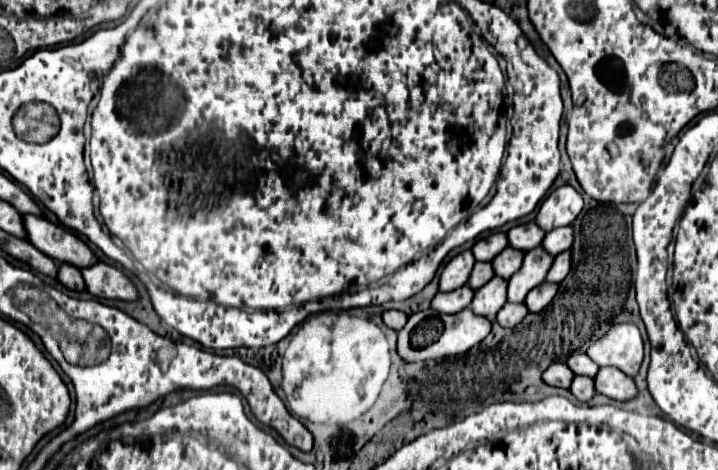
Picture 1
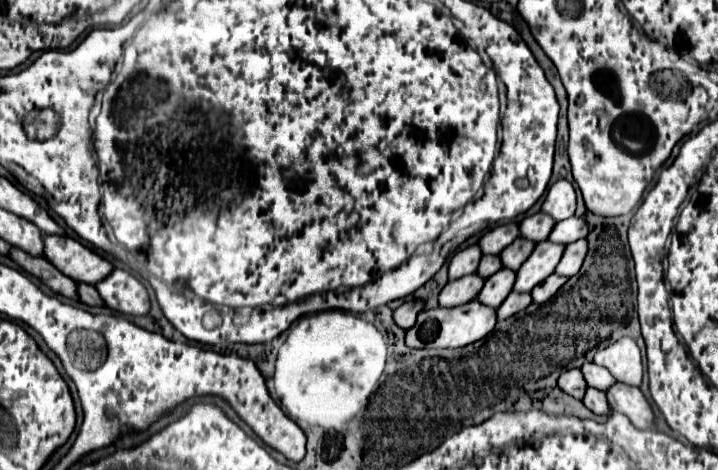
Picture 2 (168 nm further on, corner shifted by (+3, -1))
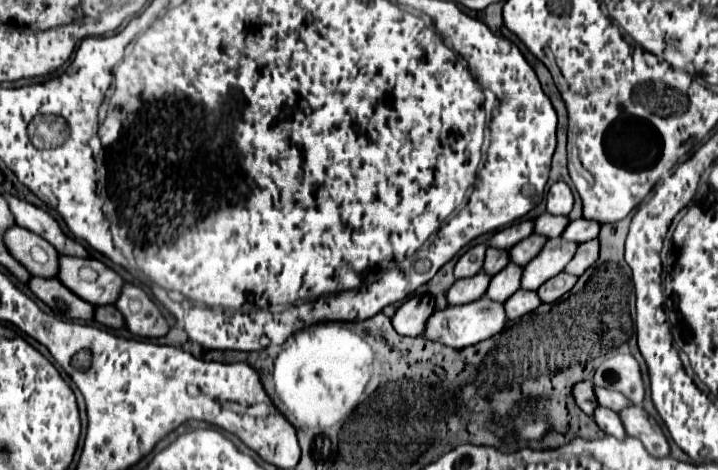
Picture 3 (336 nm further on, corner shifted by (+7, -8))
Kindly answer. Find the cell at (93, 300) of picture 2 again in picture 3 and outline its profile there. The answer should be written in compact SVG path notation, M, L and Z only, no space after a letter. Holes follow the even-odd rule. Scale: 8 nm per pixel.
M115 305L95 307L95 321L101 323L101 325L107 325L107 327L113 327L113 329L123 327L123 317L121 317L121 313L117 311Z

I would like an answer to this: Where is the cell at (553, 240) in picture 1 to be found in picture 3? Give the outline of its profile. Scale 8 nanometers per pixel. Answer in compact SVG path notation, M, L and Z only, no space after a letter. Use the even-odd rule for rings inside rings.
M577 219L577 221L571 221L565 231L563 231L563 239L569 239L569 241L575 241L575 243L585 243L585 241L591 241L599 235L599 229L601 225L595 223L595 221L587 221L587 219Z

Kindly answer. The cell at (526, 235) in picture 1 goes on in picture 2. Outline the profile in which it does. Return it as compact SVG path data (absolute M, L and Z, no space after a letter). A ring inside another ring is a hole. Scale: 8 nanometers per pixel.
M537 212L521 222L521 234L533 242L541 242L549 238L553 226L555 226L555 220L549 214Z

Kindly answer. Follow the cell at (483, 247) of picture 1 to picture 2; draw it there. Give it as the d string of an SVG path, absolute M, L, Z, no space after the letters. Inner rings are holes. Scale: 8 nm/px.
M509 222L509 224L495 226L487 234L483 234L479 246L483 254L501 254L501 250L507 248L515 238L519 238L519 224Z

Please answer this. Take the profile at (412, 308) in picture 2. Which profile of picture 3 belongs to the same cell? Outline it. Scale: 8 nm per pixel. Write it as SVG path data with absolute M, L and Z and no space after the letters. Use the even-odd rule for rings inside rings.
M429 293L415 295L415 297L407 299L397 309L397 313L393 315L391 323L393 323L393 327L395 327L395 331L399 335L417 337L417 335L423 333L425 321L431 317L433 311L435 311L435 299Z

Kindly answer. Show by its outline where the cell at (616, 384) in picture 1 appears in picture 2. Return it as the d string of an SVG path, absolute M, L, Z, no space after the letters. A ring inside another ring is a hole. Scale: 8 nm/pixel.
M617 382L613 388L609 388L607 400L609 400L611 410L625 414L635 428L639 428L639 430L653 428L655 418L653 418L651 406L639 388Z

